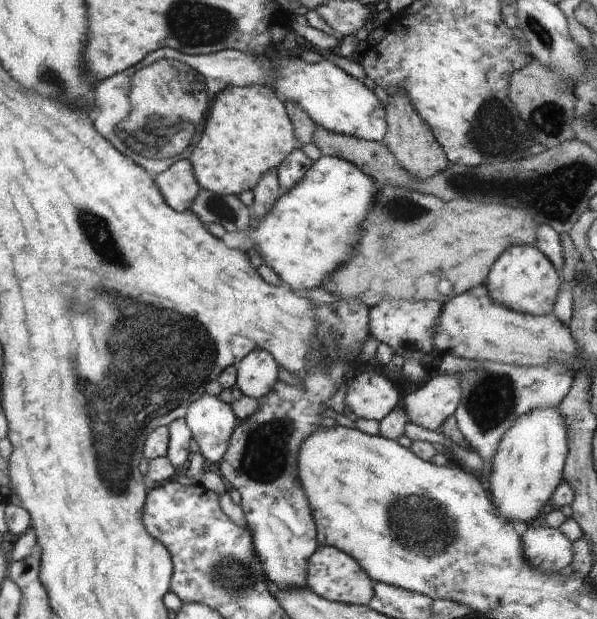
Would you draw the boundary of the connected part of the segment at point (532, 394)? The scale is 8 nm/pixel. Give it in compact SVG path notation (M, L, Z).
M478 360L475 366L473 370L458 372L462 394L454 418L457 420L461 436L464 436L469 446L475 448L484 460L484 469L479 475L486 483L501 436L506 434L506 430L514 424L518 416L526 416L532 410L558 406L568 394L575 372L566 364L530 367Z

